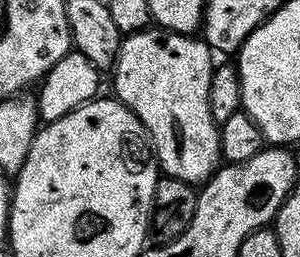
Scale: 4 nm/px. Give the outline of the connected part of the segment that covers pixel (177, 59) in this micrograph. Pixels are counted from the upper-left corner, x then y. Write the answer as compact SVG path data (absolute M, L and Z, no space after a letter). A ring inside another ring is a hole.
M148 29L134 31L120 42L113 68L114 98L124 103L147 130L160 172L192 185L210 179L221 163L219 124L213 121L213 113L209 113L209 81L213 70L211 58L211 48L194 34L182 35L176 31Z

